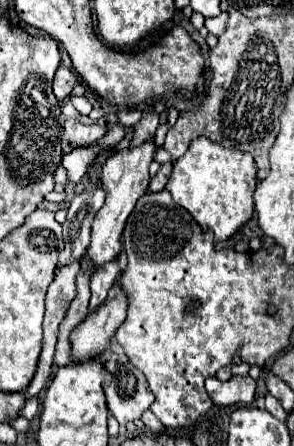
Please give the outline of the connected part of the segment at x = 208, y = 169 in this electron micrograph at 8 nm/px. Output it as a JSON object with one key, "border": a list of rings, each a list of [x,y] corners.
{"border":[[[207,137],[193,139],[183,157],[173,161],[173,171],[165,189],[173,201],[187,209],[203,229],[215,233],[215,241],[229,239],[253,215],[253,191],[257,185],[257,167],[251,155],[227,149]]]}

